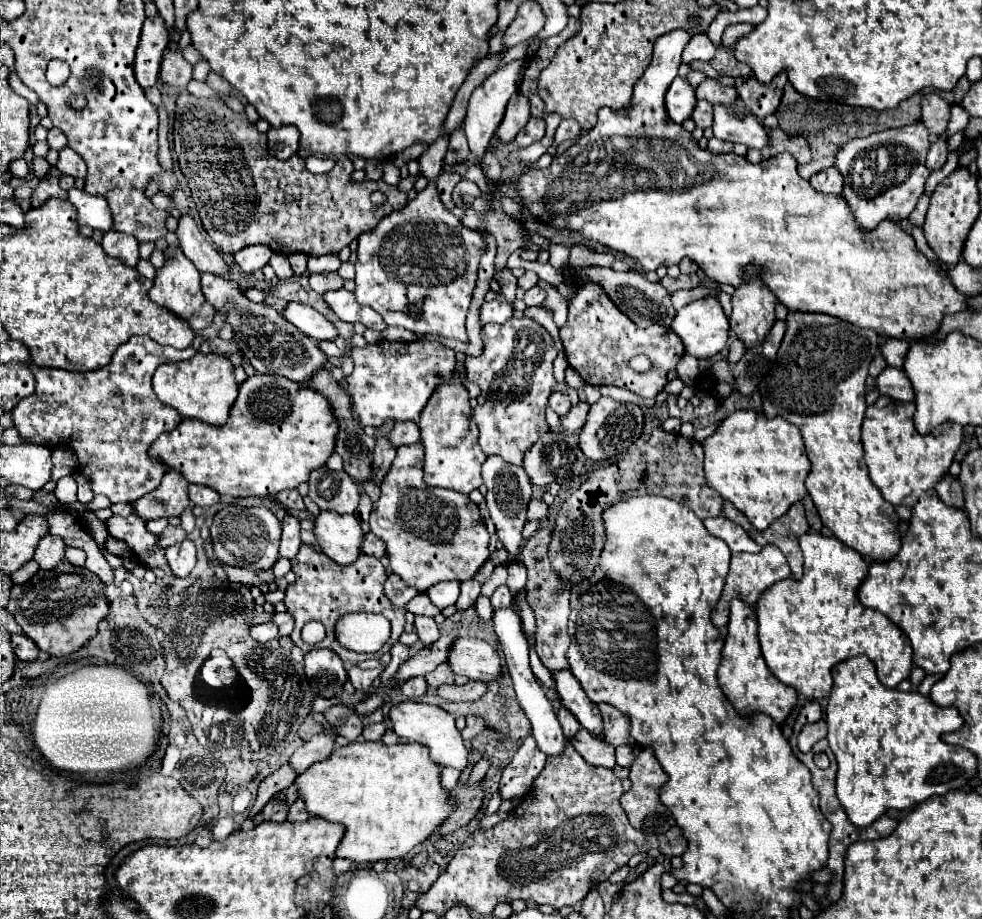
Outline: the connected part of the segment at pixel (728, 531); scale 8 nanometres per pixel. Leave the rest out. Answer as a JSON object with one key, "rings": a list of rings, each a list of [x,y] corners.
{"rings":[[[726,516],[706,518],[706,520],[704,520],[704,526],[706,526],[706,530],[708,530],[710,534],[722,538],[732,552],[754,552],[754,554],[756,554],[758,550],[762,550],[762,548],[746,534],[746,530],[744,530],[742,526],[738,526],[736,522],[728,520]]]}

